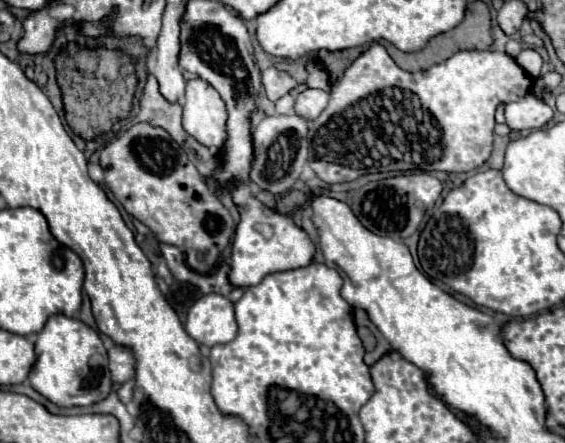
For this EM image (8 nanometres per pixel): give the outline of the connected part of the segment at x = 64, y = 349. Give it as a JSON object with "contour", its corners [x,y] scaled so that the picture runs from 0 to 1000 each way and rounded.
{"contour":[[[90,711],[80,738],[69,747],[62,774],[65,815],[55,833],[51,860],[62,883],[80,892],[104,919],[129,919],[129,914],[161,914],[186,901],[196,883],[196,847],[189,828],[189,792],[172,756],[158,734],[140,725],[136,716],[115,711]]]}

